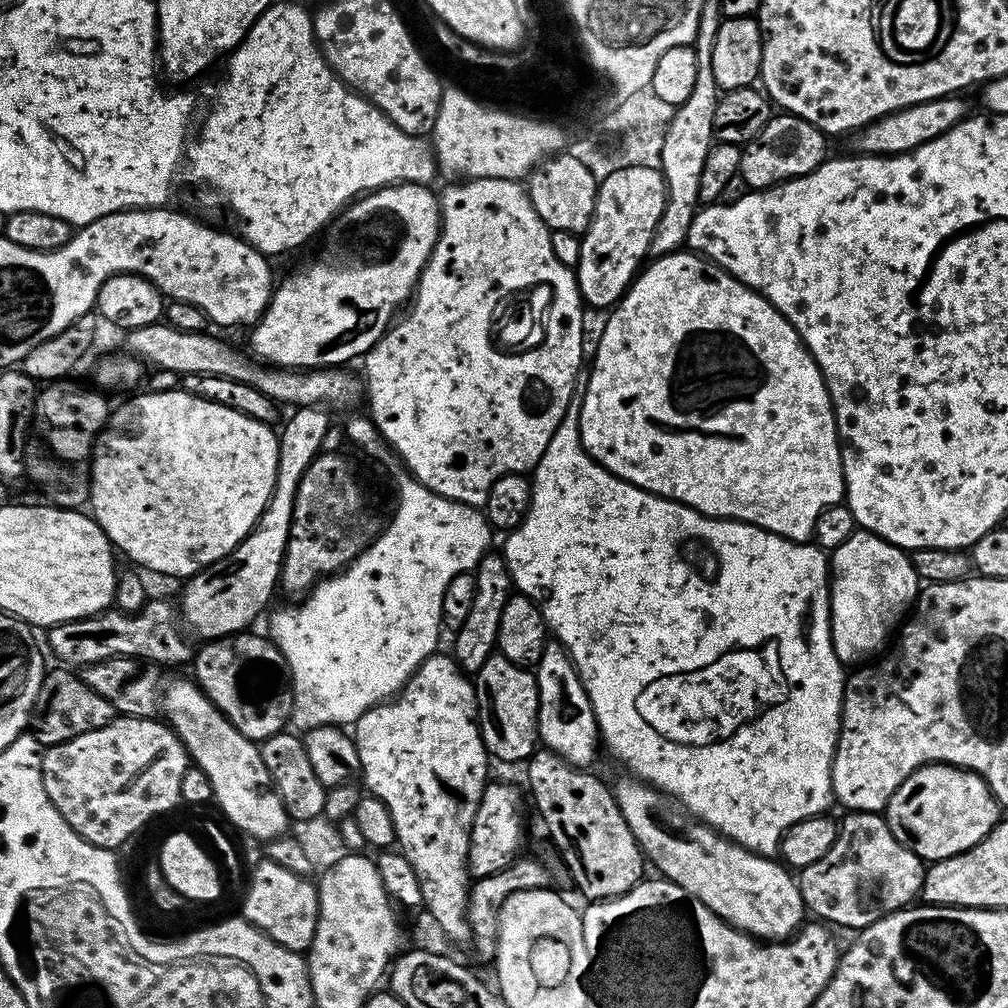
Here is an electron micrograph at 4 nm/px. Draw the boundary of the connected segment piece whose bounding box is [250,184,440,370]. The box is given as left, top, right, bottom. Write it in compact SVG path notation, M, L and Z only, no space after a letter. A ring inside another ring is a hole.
M390 184L387 188L378 188L375 192L361 195L351 201L348 207L340 213L339 217L331 221L327 229L328 241L320 248L320 253L316 256L316 261L309 268L304 268L301 272L296 272L293 276L288 276L284 281L275 285L272 298L268 302L268 309L263 316L255 321L252 332L252 348L250 352L257 361L274 368L290 368L293 370L311 370L313 368L327 368L329 366L347 365L347 360L363 357L365 352L370 351L376 343L384 337L394 317L397 315L396 307L399 304L407 305L410 297L415 293L416 283L420 280L420 271L426 266L428 255L431 254L436 240L440 236L440 205L437 193L431 187L423 184Z

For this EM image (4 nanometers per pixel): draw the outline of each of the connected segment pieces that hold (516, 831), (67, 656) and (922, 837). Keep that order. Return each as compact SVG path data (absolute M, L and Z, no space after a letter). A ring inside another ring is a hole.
M489 782L484 785L484 793L470 830L468 871L473 877L494 874L510 866L512 861L521 855L520 847L524 844L523 804L524 800L520 797L519 790L512 784Z
M150 598L137 612L105 610L84 620L67 620L53 624L47 629L48 644L64 666L97 664L115 656L130 656L141 662L151 662L156 666L164 664L184 664L193 659L193 645L188 645L189 637L180 633L181 621L178 608L168 600Z
M927 764L914 770L914 774L894 790L886 819L894 838L898 838L906 850L914 850L925 862L935 862L962 854L982 842L993 826L1000 823L1000 812L1001 804L976 772L952 764Z

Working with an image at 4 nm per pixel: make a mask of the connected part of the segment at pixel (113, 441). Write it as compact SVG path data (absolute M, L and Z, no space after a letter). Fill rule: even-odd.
M183 387L168 388L165 392L140 392L137 396L130 397L117 412L115 409L109 415L104 427L97 435L96 443L92 445L90 461L91 515L113 545L121 553L124 551L133 560L129 560L133 565L139 566L141 569L149 568L152 572L161 572L164 576L187 578L207 564L218 562L223 556L230 554L230 550L234 550L238 546L238 542L242 542L242 538L246 538L246 534L250 534L254 522L258 522L266 502L272 497L272 491L276 485L279 445L280 438L277 429L272 424L258 422L238 410L230 410L230 406L222 406L213 400L198 398L194 394L184 391Z

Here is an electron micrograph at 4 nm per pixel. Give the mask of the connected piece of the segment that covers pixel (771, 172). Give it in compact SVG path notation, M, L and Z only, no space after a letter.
M787 114L773 115L756 137L743 145L739 175L745 179L749 189L774 188L786 180L810 174L819 164L824 163L826 137L801 116Z

